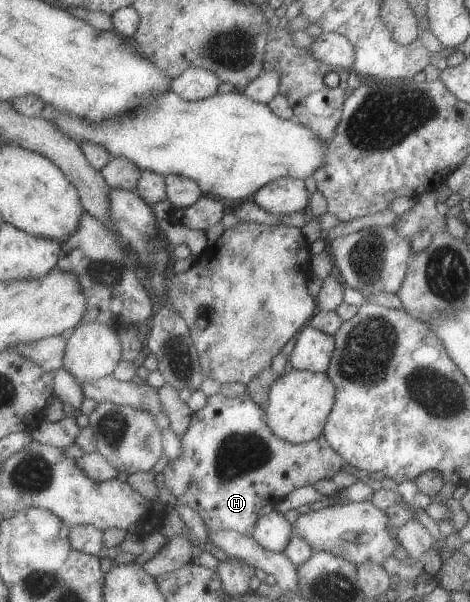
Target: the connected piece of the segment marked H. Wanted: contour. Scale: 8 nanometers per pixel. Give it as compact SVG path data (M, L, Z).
M247 392L236 397L216 394L208 397L206 405L193 413L189 430L182 436L181 454L168 461L160 479L175 497L176 502L196 511L209 532L232 530L254 536L259 512L275 502L287 498L295 488L314 486L323 479L331 479L348 462L331 446L325 434L305 444L293 444L279 438L268 422L266 409L256 403Z

